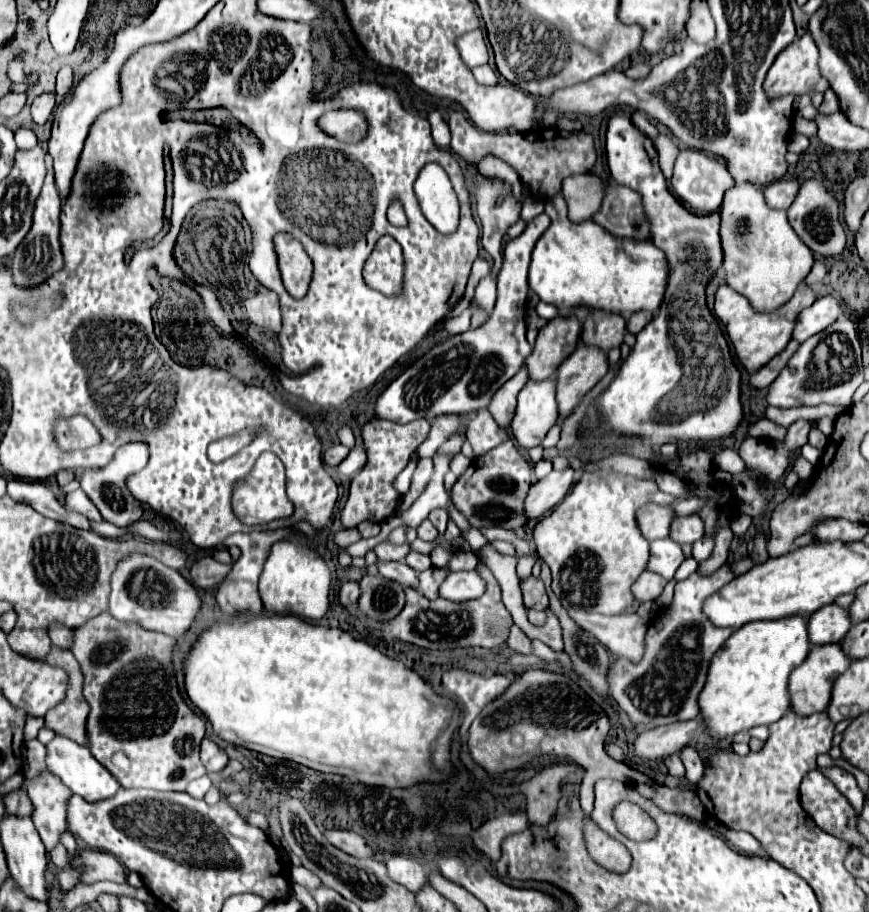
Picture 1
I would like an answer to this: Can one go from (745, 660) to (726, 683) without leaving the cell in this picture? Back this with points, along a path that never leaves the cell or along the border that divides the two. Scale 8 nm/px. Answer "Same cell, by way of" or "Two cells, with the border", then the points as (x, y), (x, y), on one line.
Same cell, by way of (737, 672)

